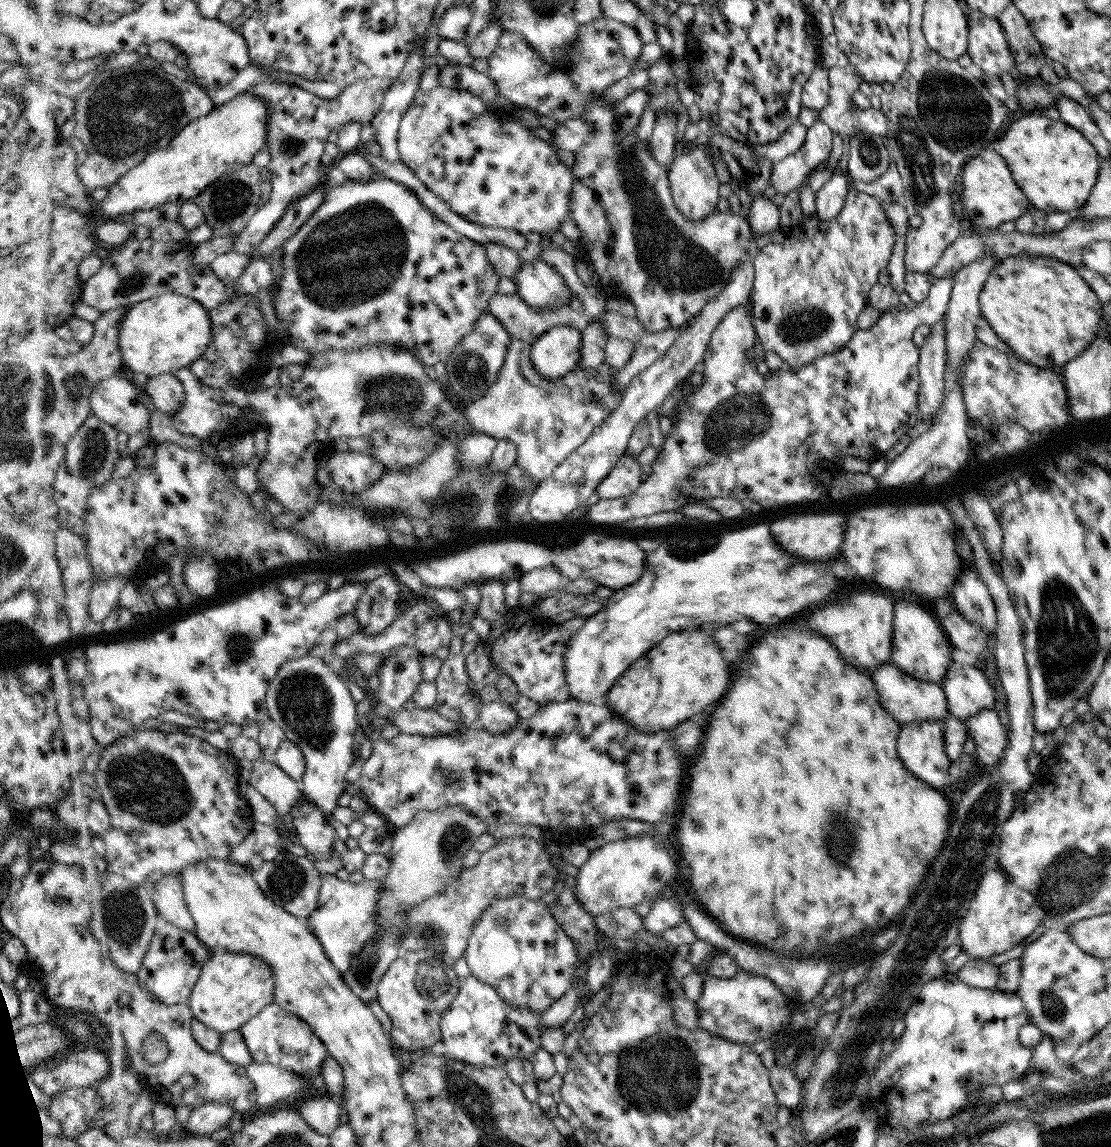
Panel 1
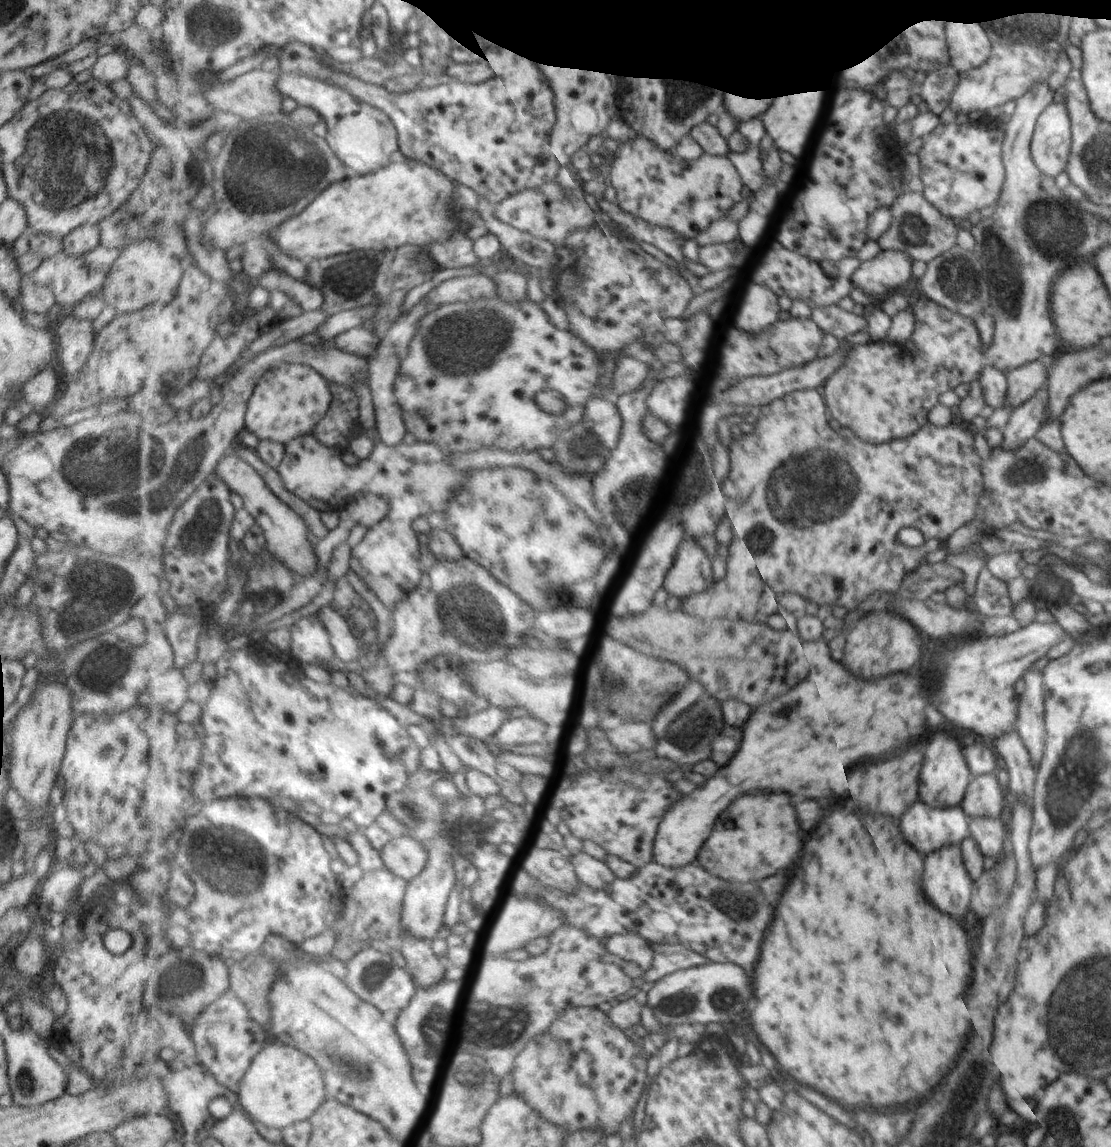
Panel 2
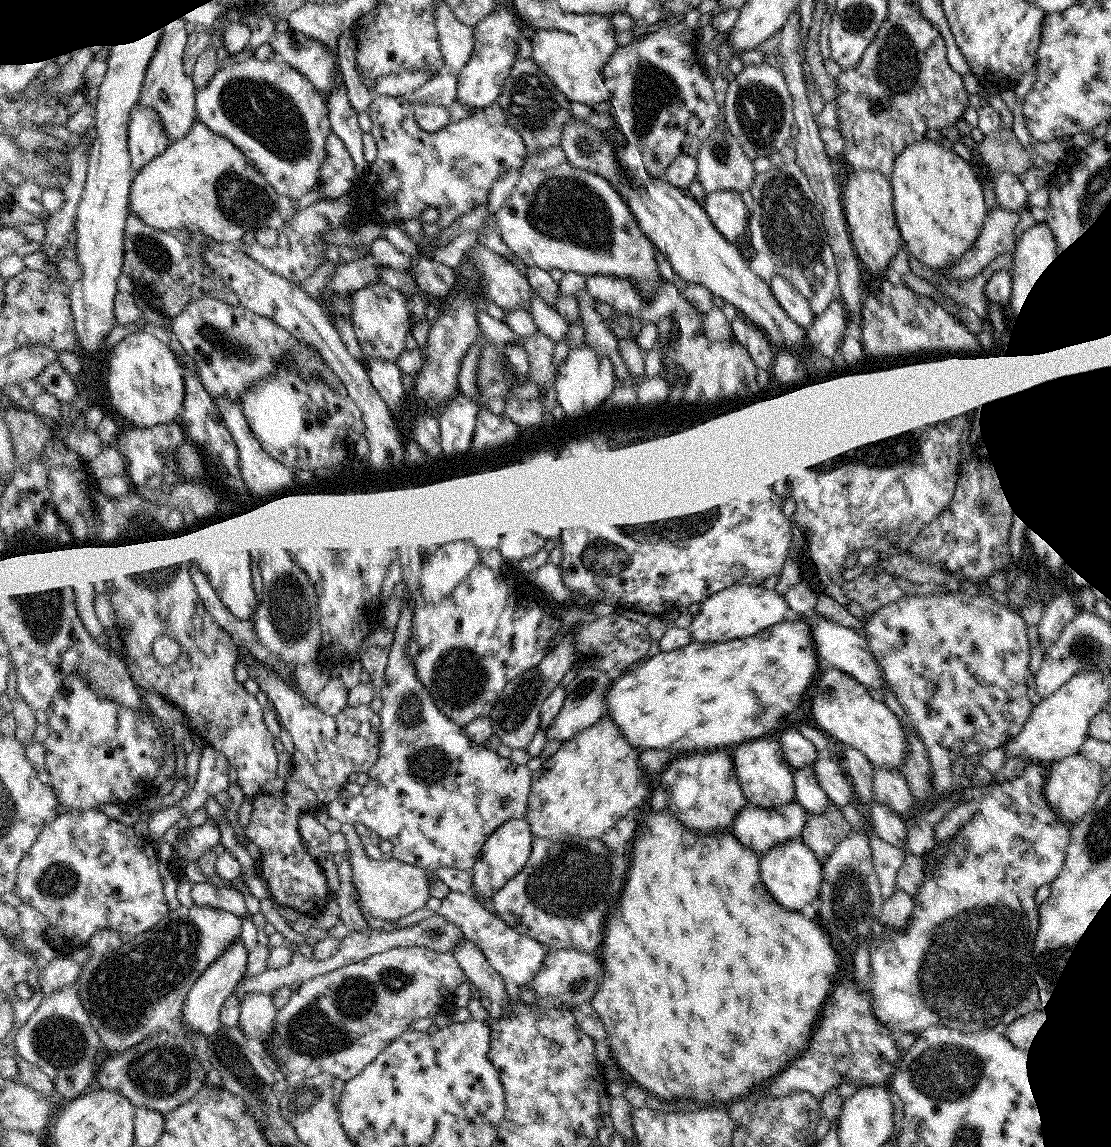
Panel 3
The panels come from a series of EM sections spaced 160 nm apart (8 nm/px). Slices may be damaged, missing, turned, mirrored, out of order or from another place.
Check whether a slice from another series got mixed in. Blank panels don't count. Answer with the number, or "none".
none

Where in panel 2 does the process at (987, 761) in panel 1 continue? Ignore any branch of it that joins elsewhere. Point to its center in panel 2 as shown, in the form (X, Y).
(990, 834)

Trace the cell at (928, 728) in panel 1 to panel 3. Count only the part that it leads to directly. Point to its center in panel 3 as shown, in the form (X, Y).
(792, 871)

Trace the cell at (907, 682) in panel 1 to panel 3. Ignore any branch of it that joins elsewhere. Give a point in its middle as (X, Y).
(760, 828)

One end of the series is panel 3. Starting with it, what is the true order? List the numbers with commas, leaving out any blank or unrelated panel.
3, 2, 1

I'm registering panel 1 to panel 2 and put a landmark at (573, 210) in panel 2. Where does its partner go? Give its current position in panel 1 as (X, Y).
(429, 87)

